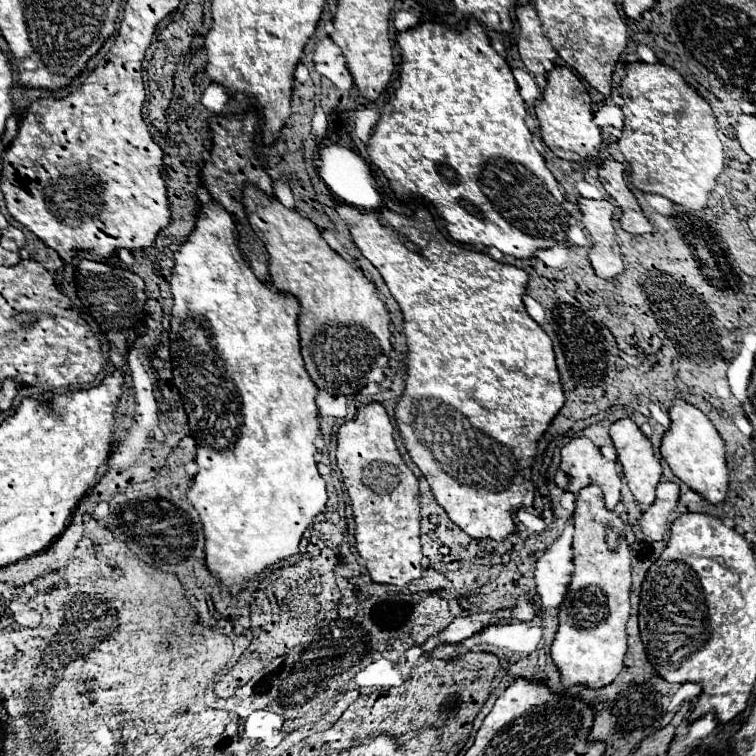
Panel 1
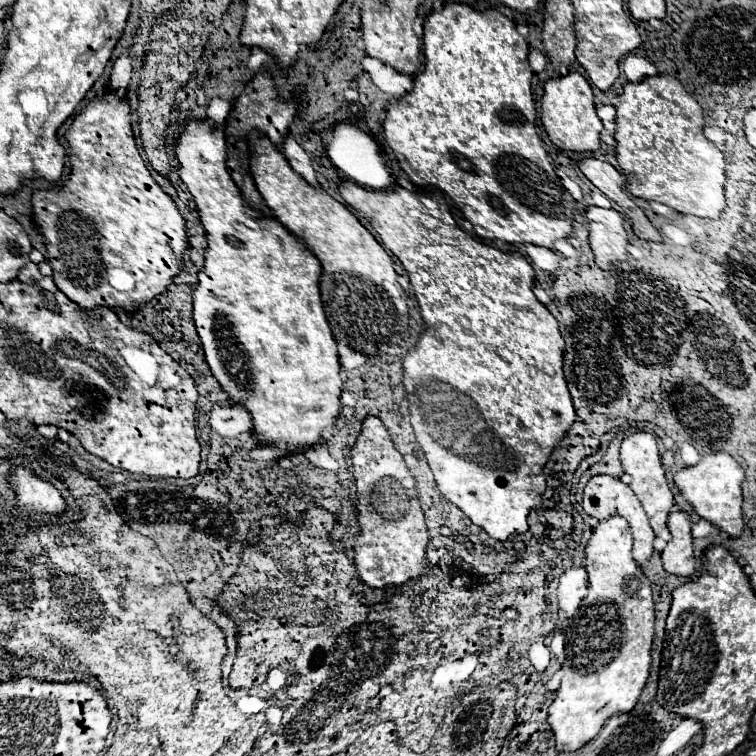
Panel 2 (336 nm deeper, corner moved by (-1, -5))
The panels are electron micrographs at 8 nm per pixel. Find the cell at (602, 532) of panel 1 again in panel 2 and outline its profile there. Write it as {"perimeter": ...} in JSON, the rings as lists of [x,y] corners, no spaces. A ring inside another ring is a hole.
{"perimeter":[[[622,516],[600,520],[586,546],[586,572],[590,578],[590,592],[582,600],[582,606],[566,622],[566,660],[562,664],[562,686],[550,706],[548,724],[552,726],[556,750],[576,752],[594,740],[604,722],[614,714],[628,714],[638,702],[652,664],[652,640],[654,640],[654,600],[652,588],[644,572],[632,558],[632,534]]]}

